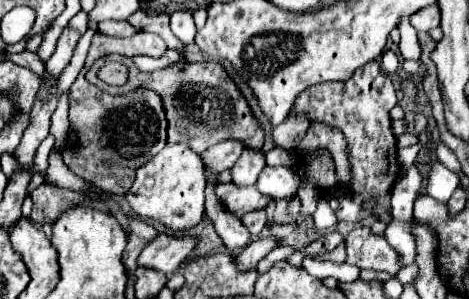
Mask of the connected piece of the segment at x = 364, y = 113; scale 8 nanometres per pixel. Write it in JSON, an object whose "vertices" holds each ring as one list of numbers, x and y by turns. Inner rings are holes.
{"vertices":[[376,61,366,63,364,67,360,67,360,71,356,71,356,75,352,75,352,79,348,79,348,81,344,81,344,83,320,83,320,85,316,85,316,87,310,87,308,91,304,91,304,95,300,95,300,99,296,99,296,107,294,107,292,111,308,115,312,121,324,121,324,123,328,123,328,125,332,125,332,127,342,129,342,133,344,133,344,137,346,137,346,141,348,141,348,147,350,147,350,161,352,161,352,179,350,179,350,183,348,183,348,191,350,191,350,195,348,195,348,197,340,197,340,199,330,199,330,207,334,209,338,221,360,223,360,221,364,221,366,217,370,217,372,213,374,213,376,219,380,219,380,221,386,221,386,223,390,221,390,195,388,195,388,191,392,189,392,185,396,183,396,179,398,179,398,175,400,175,400,167,398,167,398,159,396,159,396,137,394,137,394,133,392,133,392,129,390,129,390,117,388,117,388,111,390,111,396,103,398,103,398,99,396,99,394,85,392,85,390,77,388,77,386,73,382,73,382,69,380,69,380,65,378,65],[370,197,378,197,378,207,376,207,372,213,360,209,360,203,362,203,364,199,370,199]]}

